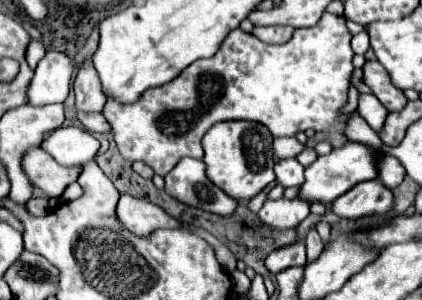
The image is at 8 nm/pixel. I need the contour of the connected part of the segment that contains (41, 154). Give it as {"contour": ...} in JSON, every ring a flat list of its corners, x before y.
{"contour":[[34,146,26,150,22,156,22,168,28,176,30,184,34,188,40,188,48,198,62,196,64,188,72,182,76,182,80,170,78,168,64,168,54,162,54,158,42,150,40,146]]}

